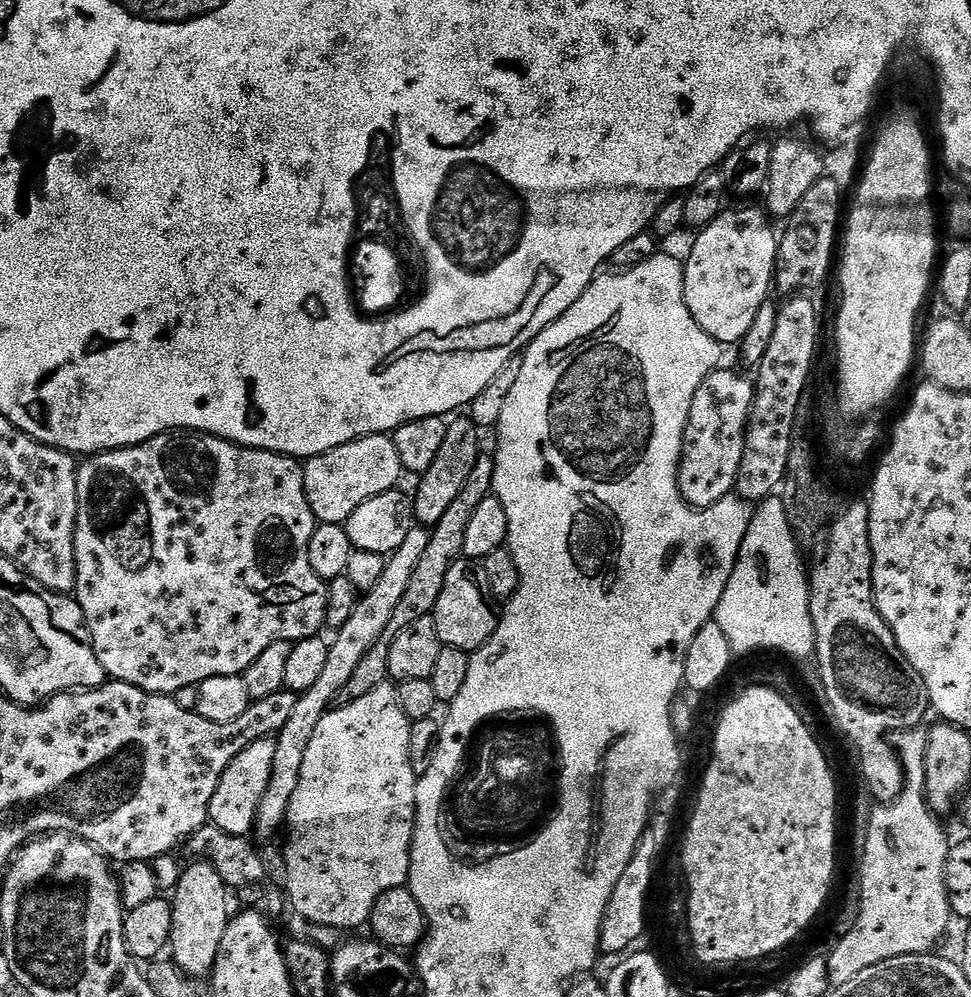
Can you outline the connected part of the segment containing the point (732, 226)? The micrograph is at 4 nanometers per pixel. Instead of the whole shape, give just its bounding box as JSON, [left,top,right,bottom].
[683,207,778,346]

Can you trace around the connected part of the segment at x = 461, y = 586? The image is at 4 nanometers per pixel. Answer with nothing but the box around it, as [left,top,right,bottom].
[431,560,500,654]

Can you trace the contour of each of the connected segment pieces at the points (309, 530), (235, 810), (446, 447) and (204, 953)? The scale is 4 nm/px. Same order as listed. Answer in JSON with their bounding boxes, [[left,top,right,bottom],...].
[[74,430,329,696],[209,738,275,836],[414,418,482,526],[170,860,230,981]]

